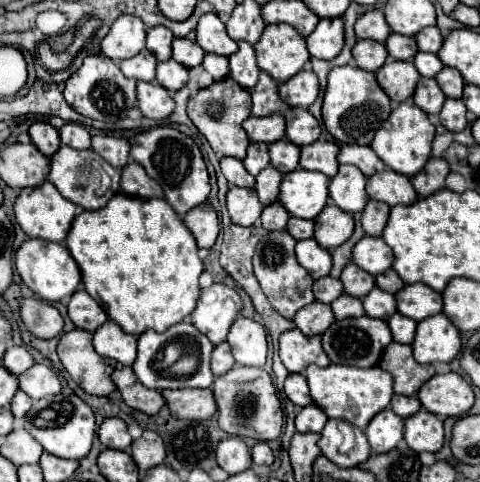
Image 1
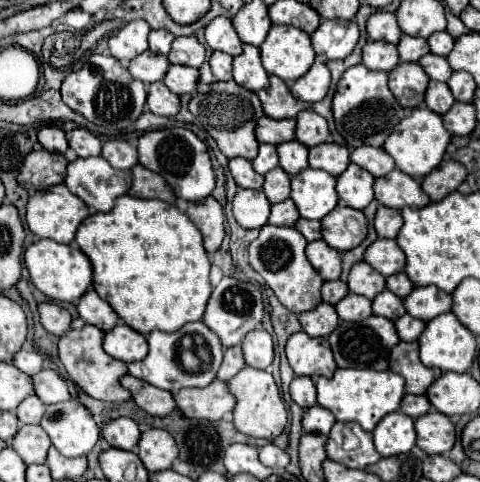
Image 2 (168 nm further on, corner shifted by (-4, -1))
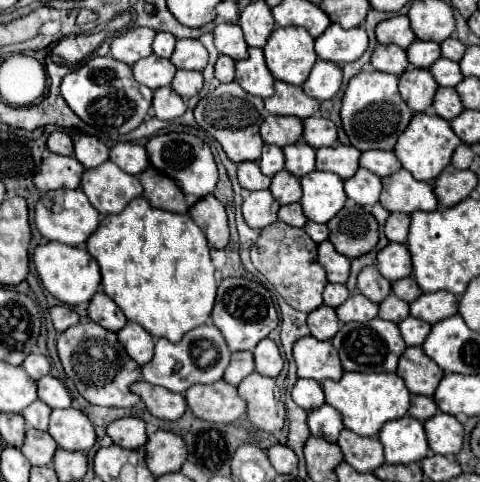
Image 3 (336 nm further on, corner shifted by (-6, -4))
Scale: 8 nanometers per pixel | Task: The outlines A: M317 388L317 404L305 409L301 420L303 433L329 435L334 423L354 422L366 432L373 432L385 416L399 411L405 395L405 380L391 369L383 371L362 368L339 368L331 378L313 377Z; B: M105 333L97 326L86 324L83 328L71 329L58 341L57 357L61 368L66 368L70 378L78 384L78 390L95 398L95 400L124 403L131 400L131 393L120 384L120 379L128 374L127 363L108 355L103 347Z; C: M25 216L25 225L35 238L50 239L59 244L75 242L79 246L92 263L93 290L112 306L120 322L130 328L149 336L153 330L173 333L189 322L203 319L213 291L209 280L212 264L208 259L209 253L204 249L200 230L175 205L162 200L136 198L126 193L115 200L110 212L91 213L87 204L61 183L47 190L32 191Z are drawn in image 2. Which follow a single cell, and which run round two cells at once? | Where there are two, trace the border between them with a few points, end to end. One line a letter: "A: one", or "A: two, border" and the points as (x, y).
A: two, border (317, 404), (325, 407), (336, 420)
B: one
C: two, border (91, 213), (77, 228), (74, 241)

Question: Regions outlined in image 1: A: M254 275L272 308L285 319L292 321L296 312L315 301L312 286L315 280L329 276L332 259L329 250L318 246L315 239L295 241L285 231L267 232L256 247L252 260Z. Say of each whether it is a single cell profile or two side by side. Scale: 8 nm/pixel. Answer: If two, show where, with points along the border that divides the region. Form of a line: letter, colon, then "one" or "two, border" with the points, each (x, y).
A: two, border (297, 242), (294, 246), (295, 258), (314, 280)

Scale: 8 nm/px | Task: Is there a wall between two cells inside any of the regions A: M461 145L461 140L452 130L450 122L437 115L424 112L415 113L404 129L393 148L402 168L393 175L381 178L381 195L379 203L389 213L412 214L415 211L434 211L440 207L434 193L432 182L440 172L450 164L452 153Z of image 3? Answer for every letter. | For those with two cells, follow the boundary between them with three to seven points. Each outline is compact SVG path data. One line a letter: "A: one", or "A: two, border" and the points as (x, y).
A: two, border (402, 168), (407, 169), (417, 179), (423, 179), (431, 183)

